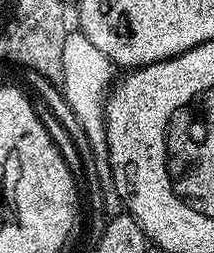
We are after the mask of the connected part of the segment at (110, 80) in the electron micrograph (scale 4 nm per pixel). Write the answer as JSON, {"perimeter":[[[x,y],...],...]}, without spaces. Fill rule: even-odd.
{"perimeter":[[[82,32],[68,33],[64,42],[64,84],[61,93],[91,145],[91,154],[95,157],[95,178],[99,181],[99,194],[103,197],[103,210],[107,218],[122,214],[125,210],[117,192],[117,184],[113,180],[111,163],[107,160],[107,129],[103,123],[103,107],[116,78],[116,67],[109,60],[109,56],[105,56],[105,52],[98,51]]]}

